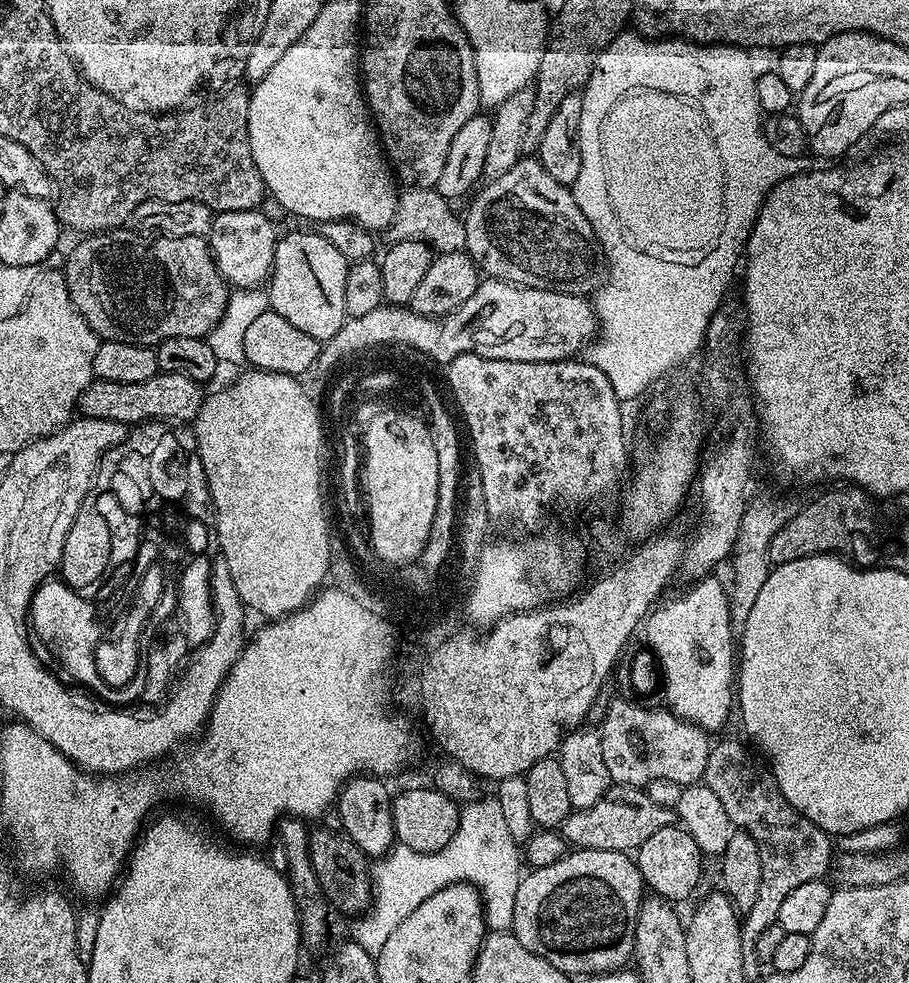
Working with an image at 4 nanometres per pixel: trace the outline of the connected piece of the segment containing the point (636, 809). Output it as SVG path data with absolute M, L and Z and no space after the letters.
M611 785L594 806L574 810L560 826L561 837L577 849L633 851L662 826L676 824L675 809L655 805L647 791L635 785Z

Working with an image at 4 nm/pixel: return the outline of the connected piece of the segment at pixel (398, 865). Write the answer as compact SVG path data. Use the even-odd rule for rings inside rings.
M488 798L481 804L474 803L465 803L459 809L456 833L442 850L418 852L397 843L389 849L387 855L373 863L375 866L370 882L374 907L363 921L356 921L348 932L349 937L367 953L373 956L380 953L383 943L403 918L412 914L434 893L457 884L470 884L480 893L484 922L491 931L512 932L514 898L518 895L522 879L522 852L510 836L496 799Z

